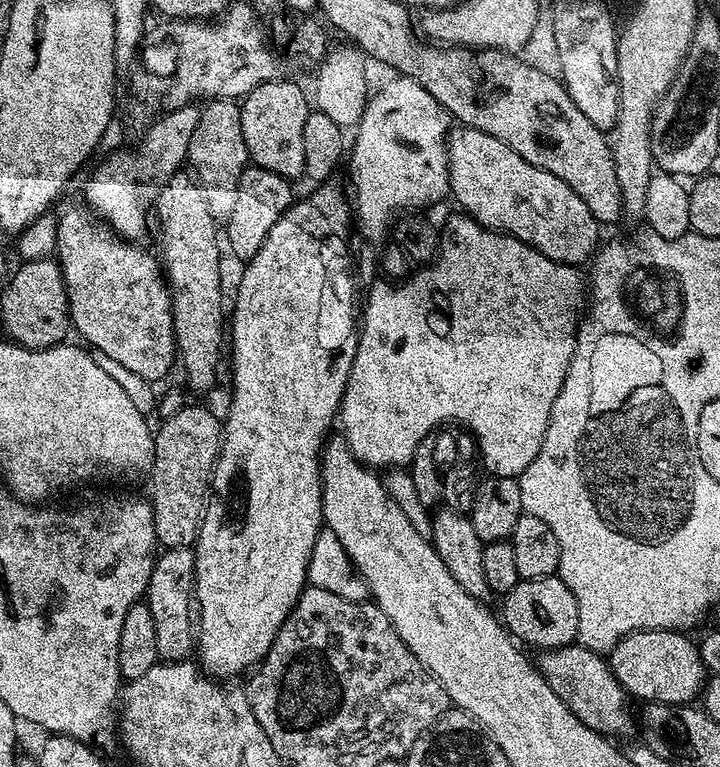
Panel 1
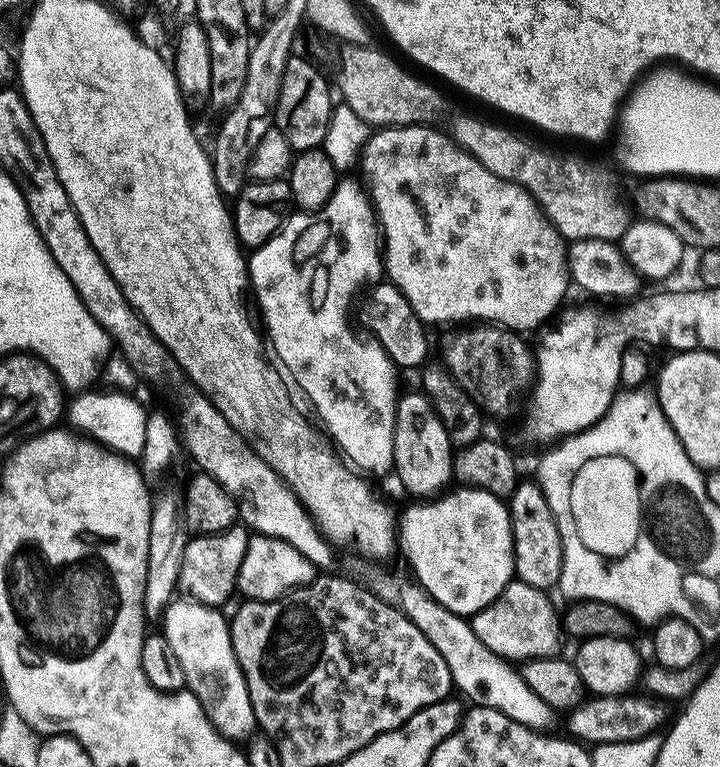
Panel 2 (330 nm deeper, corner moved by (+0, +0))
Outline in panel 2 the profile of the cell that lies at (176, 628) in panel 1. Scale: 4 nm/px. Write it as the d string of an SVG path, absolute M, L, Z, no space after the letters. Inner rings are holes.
M240 522L233 524L225 532L193 535L182 554L179 587L183 590L185 588L188 591L185 593L200 604L224 606L232 592L234 596L237 591L236 579L242 558L246 554L249 535L249 529Z

